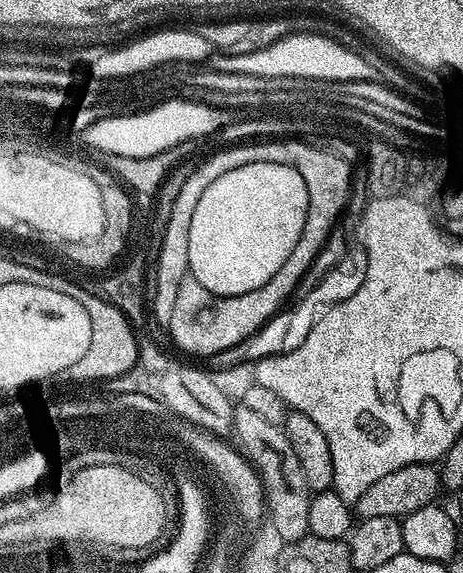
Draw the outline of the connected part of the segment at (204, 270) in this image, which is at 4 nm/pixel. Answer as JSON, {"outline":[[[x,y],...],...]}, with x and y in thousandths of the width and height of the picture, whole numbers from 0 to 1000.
{"outline":[[[585,281],[514,288],[508,297],[467,311],[458,326],[441,333],[432,354],[423,354],[415,396],[406,401],[408,482],[421,483],[432,503],[464,511],[471,522],[516,518],[536,508],[553,508],[553,501],[570,501],[570,494],[613,466],[613,452],[631,445],[639,417],[648,417],[648,403],[657,403],[663,375],[665,326],[657,326],[648,298],[629,288]]]}

